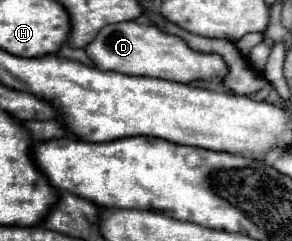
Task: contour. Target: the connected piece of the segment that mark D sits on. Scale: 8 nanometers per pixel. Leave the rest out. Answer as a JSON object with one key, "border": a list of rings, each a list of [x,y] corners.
{"border":[[[139,22],[109,24],[95,36],[95,40],[85,50],[99,70],[113,70],[129,76],[149,76],[189,84],[193,80],[211,80],[227,74],[227,66],[221,56],[193,52],[177,36],[169,36],[151,24]]]}

